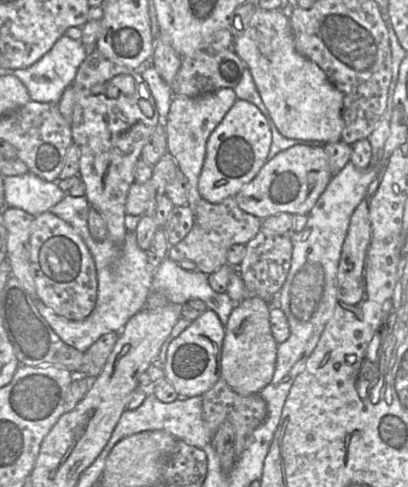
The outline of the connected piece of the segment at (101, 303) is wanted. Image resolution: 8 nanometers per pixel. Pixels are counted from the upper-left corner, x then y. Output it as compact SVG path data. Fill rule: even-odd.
M66 194L49 212L64 220L76 230L94 258L98 277L98 292L94 310L82 321L68 320L57 315L52 308L46 306L36 293L35 296L31 297L41 315L64 343L85 353L102 335L107 333L119 335L128 320L144 309L146 299L151 291L163 294L169 304L182 305L190 300L200 299L209 310L217 313L224 326L227 324L236 303L227 293L218 293L212 289L208 282L209 274L184 270L176 261L168 258L158 268L149 263L147 255L139 248L136 236L133 233L141 216L126 214L125 226L128 232L124 243L117 246L108 238L104 241L96 241L91 236L88 227L90 208L91 206L85 196L73 197Z

